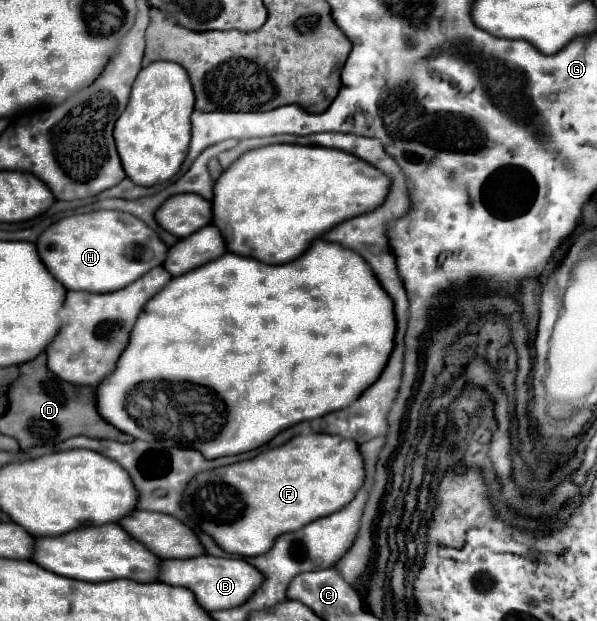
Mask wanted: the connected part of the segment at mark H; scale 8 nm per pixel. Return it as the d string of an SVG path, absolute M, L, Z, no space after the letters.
M115 210L75 214L51 224L37 240L37 250L47 270L67 288L85 292L115 292L167 258L165 242L137 216Z

